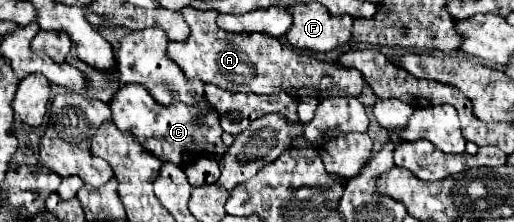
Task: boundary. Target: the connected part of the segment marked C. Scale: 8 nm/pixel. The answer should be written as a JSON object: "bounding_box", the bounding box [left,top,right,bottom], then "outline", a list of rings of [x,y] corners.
{"bounding_box":[109,84,227,166],"outline":[[[127,84],[117,90],[117,98],[109,102],[113,112],[113,124],[119,130],[129,130],[135,140],[153,156],[163,162],[187,166],[199,156],[221,160],[227,154],[227,146],[221,138],[219,112],[203,98],[193,104],[173,100],[169,106],[153,102],[149,92],[141,84]]]}

